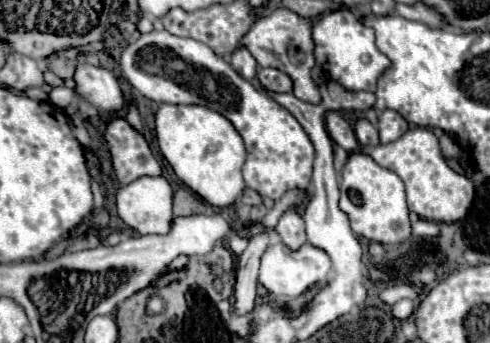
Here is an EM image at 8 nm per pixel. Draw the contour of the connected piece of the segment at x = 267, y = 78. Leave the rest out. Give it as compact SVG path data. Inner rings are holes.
M261 69L257 73L257 79L263 87L277 91L277 93L291 93L293 91L293 81L287 73L279 71L279 69Z

